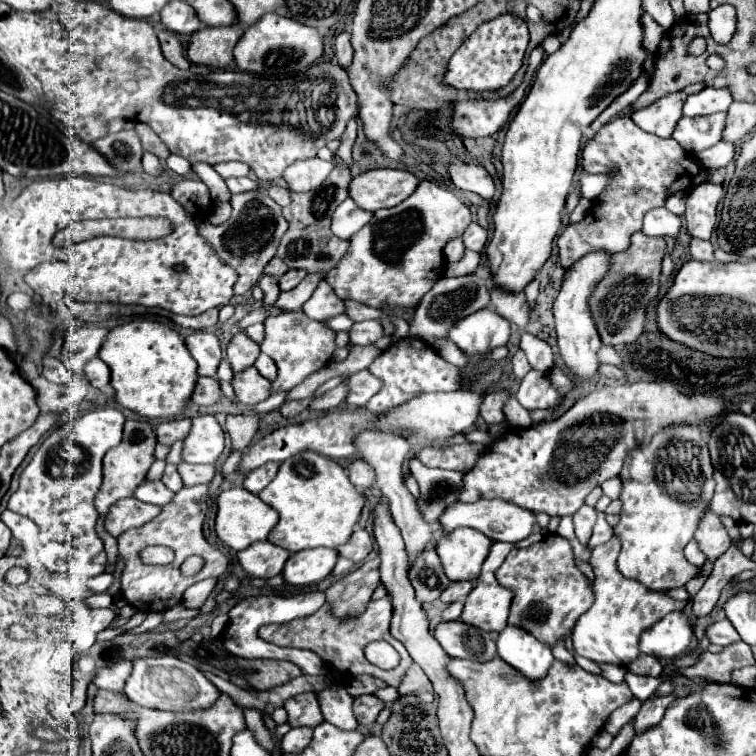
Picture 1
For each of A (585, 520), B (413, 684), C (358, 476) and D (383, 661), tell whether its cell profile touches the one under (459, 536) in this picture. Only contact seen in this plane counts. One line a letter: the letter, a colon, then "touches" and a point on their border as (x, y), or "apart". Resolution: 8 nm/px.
A: apart
B: apart
C: apart
D: apart

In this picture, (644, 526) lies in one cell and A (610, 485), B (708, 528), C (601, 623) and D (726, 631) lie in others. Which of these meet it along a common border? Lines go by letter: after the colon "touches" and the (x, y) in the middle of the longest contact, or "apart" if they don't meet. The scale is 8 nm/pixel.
A: touches (621, 486)
B: touches (697, 523)
C: touches (627, 576)
D: apart

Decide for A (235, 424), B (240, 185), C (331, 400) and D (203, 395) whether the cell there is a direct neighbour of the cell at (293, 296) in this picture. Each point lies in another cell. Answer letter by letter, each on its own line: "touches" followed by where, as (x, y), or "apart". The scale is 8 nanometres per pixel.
A: apart
B: apart
C: apart
D: apart

